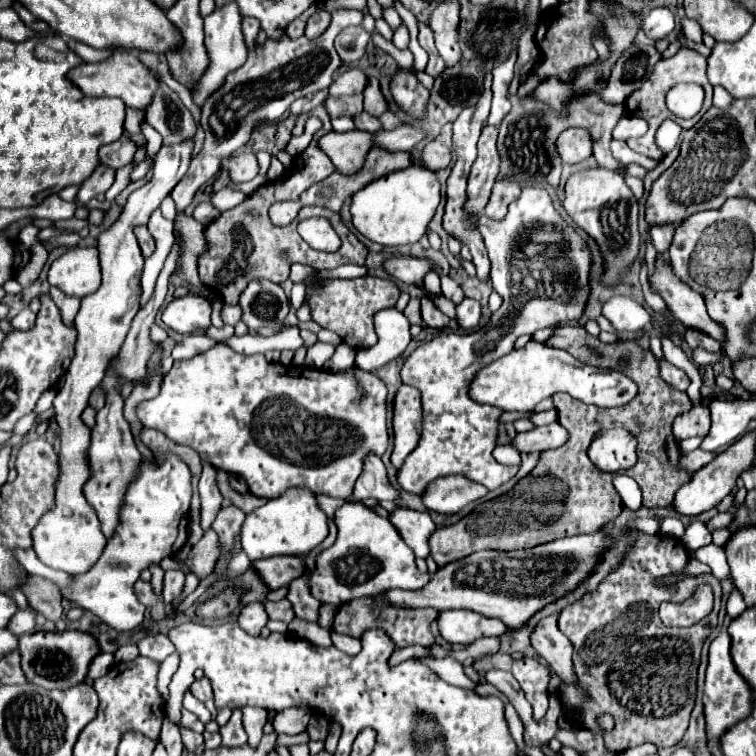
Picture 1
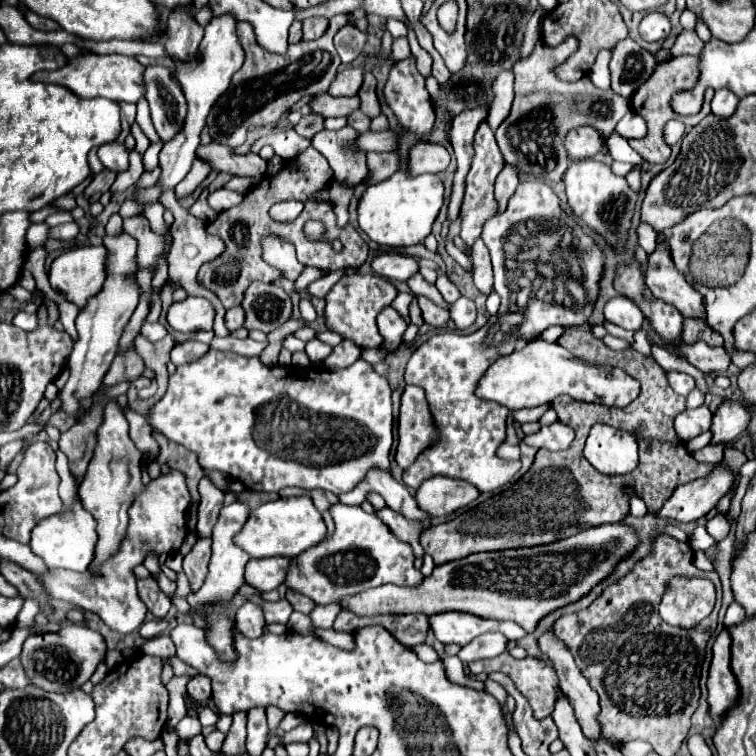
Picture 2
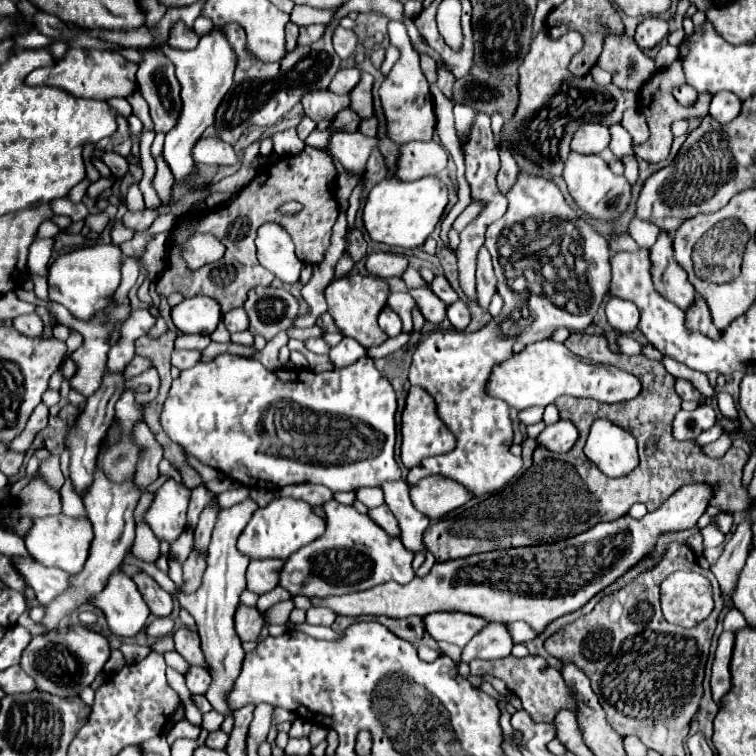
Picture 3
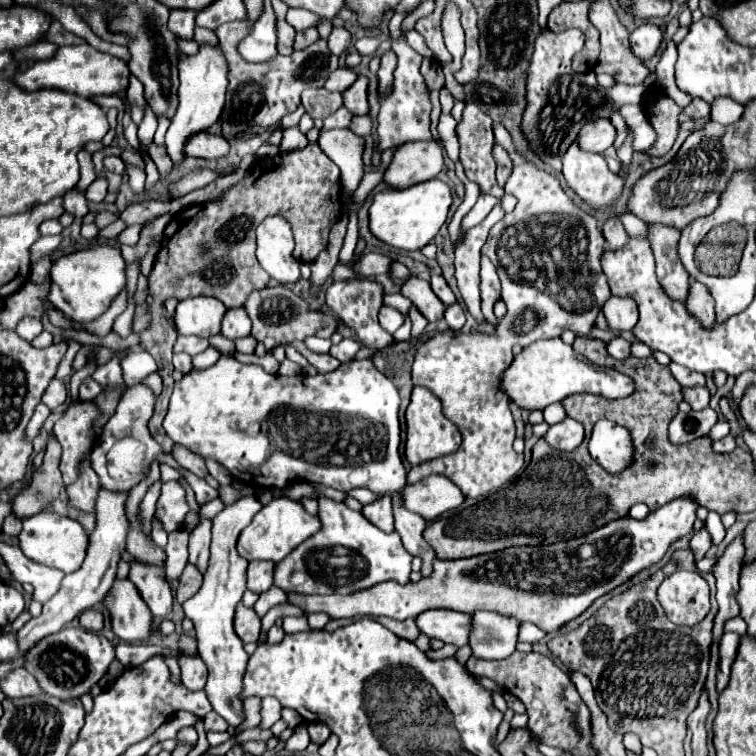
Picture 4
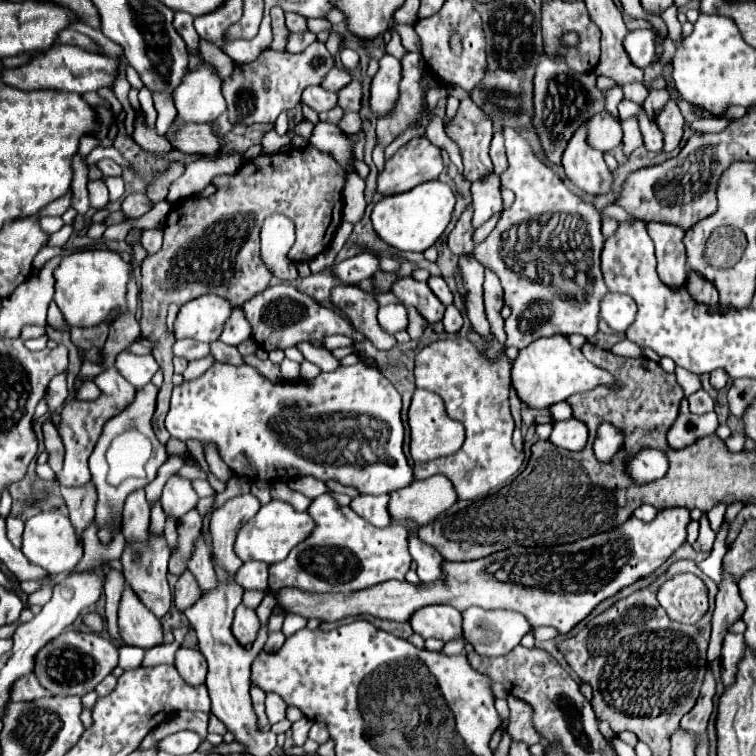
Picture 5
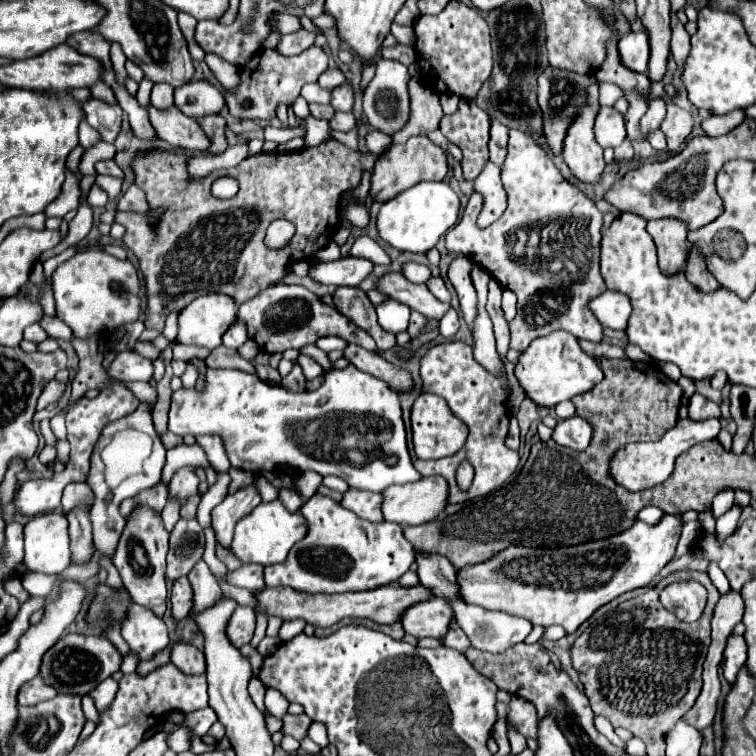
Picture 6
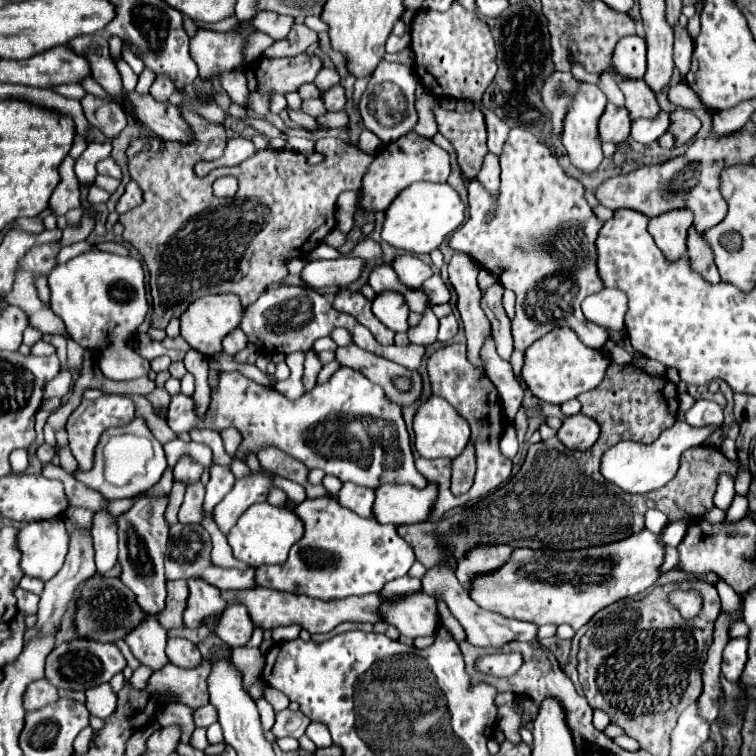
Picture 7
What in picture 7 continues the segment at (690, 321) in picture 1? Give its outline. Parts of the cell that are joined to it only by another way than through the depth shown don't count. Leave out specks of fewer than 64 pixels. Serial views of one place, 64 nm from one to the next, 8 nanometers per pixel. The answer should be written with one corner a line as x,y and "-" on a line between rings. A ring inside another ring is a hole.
666,212
664,216
656,216
648,224
648,232
652,234
656,246
662,250
668,262
676,262
686,254
686,236
692,226
692,212

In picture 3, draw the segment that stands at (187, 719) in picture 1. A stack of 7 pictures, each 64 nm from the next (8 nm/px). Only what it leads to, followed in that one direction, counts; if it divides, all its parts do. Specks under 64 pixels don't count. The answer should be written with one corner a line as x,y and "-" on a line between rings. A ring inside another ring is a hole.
180,720
178,724
172,726
172,730
170,730
170,734
168,734
166,738
168,738
168,742
172,744
176,738
192,738
192,740
196,740
198,734
200,734
200,726
192,724
192,722
188,722
188,720

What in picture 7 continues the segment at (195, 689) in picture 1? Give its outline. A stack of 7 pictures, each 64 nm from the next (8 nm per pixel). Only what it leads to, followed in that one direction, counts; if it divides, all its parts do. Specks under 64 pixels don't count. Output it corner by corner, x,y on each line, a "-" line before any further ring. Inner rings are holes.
170,638
166,646
166,656
172,664
180,668
196,668
202,664
202,654
198,646
186,638

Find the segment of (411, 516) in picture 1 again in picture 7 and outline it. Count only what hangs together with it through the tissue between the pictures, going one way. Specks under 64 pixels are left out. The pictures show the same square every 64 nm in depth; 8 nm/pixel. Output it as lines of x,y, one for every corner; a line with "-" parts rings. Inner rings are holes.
346,482
342,486
342,490
338,492
338,502
362,518
374,518
374,512
372,512
374,498
376,498
374,490
362,488
362,486
356,486
350,482

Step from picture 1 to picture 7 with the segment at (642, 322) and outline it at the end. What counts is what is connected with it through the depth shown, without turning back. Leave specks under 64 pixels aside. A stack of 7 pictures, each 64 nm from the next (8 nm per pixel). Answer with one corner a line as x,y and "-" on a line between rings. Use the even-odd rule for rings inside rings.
600,290
584,300
582,312
594,324
606,330
624,330
624,316
628,312
628,300
620,290

